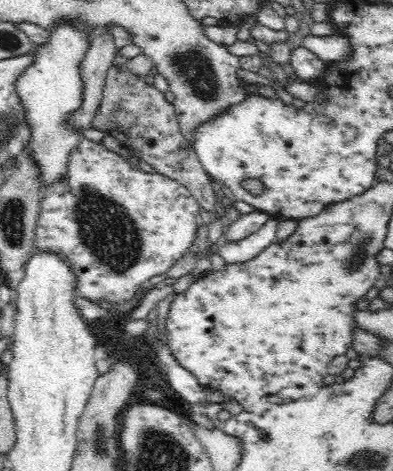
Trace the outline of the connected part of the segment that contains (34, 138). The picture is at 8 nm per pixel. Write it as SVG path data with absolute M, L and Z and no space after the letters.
M59 25L50 30L48 42L35 47L34 62L20 73L16 89L30 127L27 144L34 161L40 167L41 183L61 179L67 170L67 152L75 147L82 131L65 126L65 116L73 111L81 101L82 83L77 69L77 62L83 57L90 36L88 28L74 28L70 25Z

